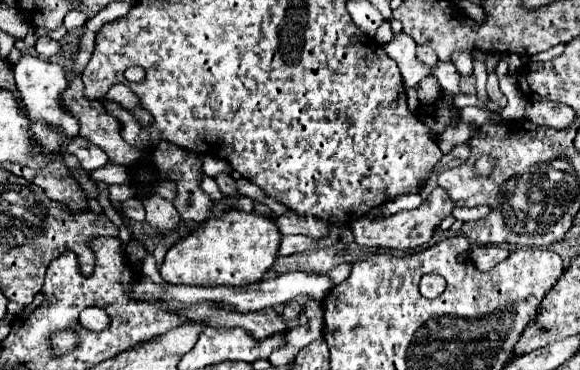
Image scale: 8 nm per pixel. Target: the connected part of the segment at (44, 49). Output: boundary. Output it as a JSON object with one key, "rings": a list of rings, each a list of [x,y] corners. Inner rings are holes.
{"rings":[[[41,36],[41,38],[37,40],[35,48],[41,48],[41,56],[53,56],[53,54],[59,52],[61,46],[59,46],[57,40],[53,40],[53,38],[49,38],[49,36]]]}

